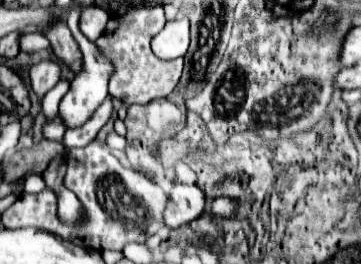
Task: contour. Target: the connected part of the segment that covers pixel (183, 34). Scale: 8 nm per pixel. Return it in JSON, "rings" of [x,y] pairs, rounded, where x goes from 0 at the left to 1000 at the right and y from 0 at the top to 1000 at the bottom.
{"rings":[[[521,68],[460,83],[454,106],[421,144],[421,189],[449,227],[482,227],[515,205],[526,167]]]}

